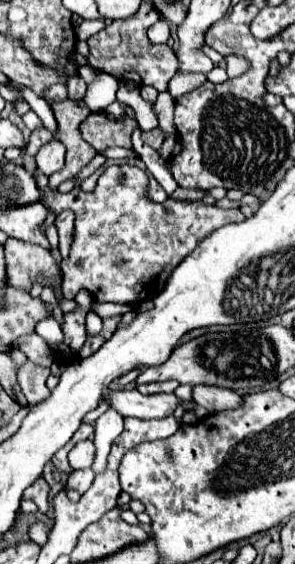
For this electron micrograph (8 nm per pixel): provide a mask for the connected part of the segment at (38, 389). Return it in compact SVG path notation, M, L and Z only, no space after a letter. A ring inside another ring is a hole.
M27 360L23 364L23 368L17 374L17 380L19 380L19 386L21 386L27 402L41 402L51 394L49 388L45 386L45 380L49 374L51 374L49 368L41 368L41 366L33 364L31 360Z

